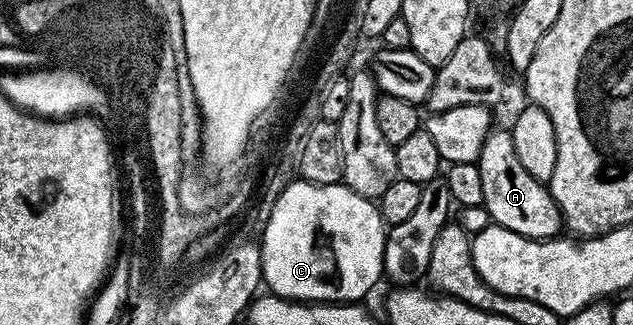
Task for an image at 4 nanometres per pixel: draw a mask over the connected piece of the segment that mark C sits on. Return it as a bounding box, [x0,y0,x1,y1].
[260,179,387,304]

